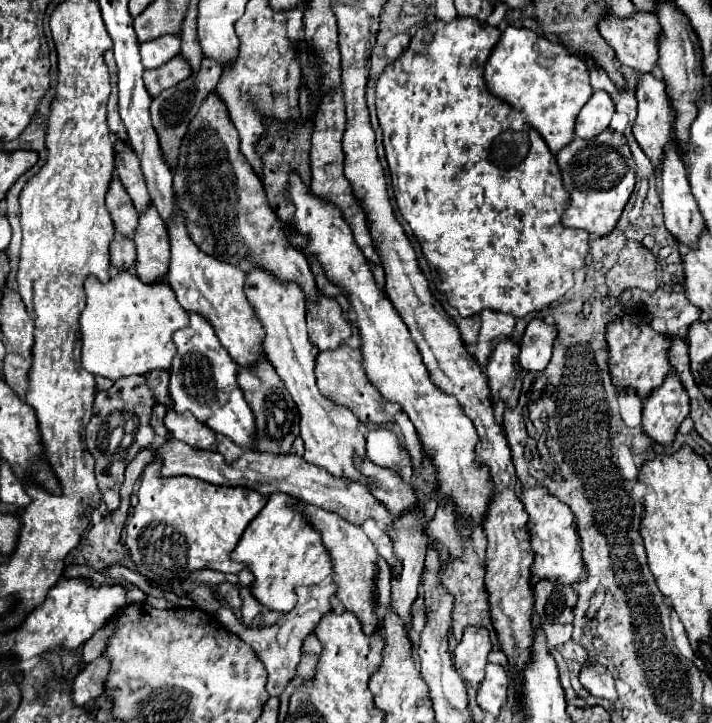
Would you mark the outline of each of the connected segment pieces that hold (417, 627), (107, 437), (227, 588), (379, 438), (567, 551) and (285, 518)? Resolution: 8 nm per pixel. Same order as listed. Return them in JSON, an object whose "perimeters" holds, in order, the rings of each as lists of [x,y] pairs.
{"perimeters":[[[[419,593],[411,607],[411,615],[413,615],[413,631],[421,633],[426,623],[426,608],[424,595]]],[[[143,375],[123,377],[115,381],[109,391],[97,391],[95,395],[93,417],[87,425],[87,447],[95,457],[97,483],[103,493],[103,503],[109,511],[115,511],[119,507],[119,489],[123,483],[125,467],[131,463],[139,449],[155,441],[155,433],[149,425],[153,405],[155,401]]],[[[219,583],[219,585],[215,587],[215,593],[217,593],[217,597],[219,597],[223,603],[227,603],[231,609],[241,607],[239,587],[237,587],[237,585],[233,585],[233,583]]],[[[377,429],[367,433],[367,459],[381,467],[391,467],[401,471],[401,467],[409,465],[409,453],[399,445],[397,437],[389,429]]],[[[531,487],[531,491],[521,491],[521,501],[529,513],[527,529],[535,553],[535,561],[531,567],[531,581],[537,583],[541,579],[549,579],[557,585],[573,585],[585,581],[587,567],[581,557],[581,543],[571,509],[553,495],[549,495],[547,491],[543,491],[543,487]]],[[[283,493],[271,495],[267,505],[245,529],[237,547],[231,551],[231,559],[245,563],[245,567],[255,575],[255,581],[249,587],[253,597],[263,607],[279,613],[289,613],[295,607],[295,589],[299,585],[315,585],[331,575],[331,561],[319,533],[297,511],[291,509],[295,501],[297,499]]]]}

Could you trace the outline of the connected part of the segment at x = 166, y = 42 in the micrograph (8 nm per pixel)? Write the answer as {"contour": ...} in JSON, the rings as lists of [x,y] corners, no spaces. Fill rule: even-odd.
{"contour":[[[161,35],[149,43],[141,43],[141,63],[145,69],[157,69],[175,55],[179,55],[179,35]]]}

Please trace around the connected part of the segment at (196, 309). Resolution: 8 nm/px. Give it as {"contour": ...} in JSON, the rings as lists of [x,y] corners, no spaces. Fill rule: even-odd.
{"contour":[[[177,199],[173,203],[175,203],[175,209],[167,223],[169,241],[171,241],[171,263],[167,271],[167,281],[171,289],[175,291],[179,305],[189,313],[197,313],[205,317],[213,325],[221,345],[229,351],[229,355],[241,365],[251,365],[259,359],[263,351],[263,345],[261,345],[263,327],[243,293],[245,273],[239,271],[237,267],[221,263],[215,257],[203,253],[189,237],[187,217],[179,209]]]}

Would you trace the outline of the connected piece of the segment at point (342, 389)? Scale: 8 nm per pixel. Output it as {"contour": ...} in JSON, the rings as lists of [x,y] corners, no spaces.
{"contour":[[[343,343],[343,347],[335,349],[335,351],[323,351],[317,357],[317,367],[315,367],[315,377],[317,377],[317,387],[319,391],[331,399],[337,405],[343,405],[347,409],[351,409],[355,413],[355,417],[361,423],[375,423],[375,425],[387,425],[393,423],[395,413],[401,409],[395,403],[385,401],[379,391],[371,385],[371,381],[367,379],[363,365],[361,365],[361,351],[359,349],[351,349],[349,345]]]}

